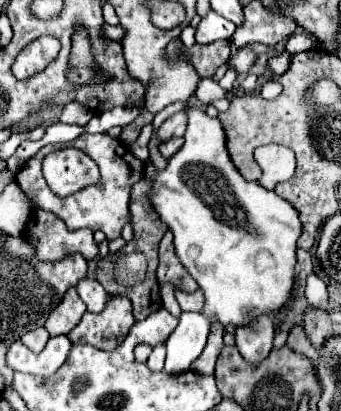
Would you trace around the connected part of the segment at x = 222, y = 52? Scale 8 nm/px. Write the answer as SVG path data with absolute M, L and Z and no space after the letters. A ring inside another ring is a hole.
M226 40L212 42L208 46L194 44L192 48L186 48L182 42L176 42L176 46L180 46L180 50L184 50L188 60L196 66L196 72L200 74L200 78L212 76L218 70L218 66L222 66L230 58L230 44Z

